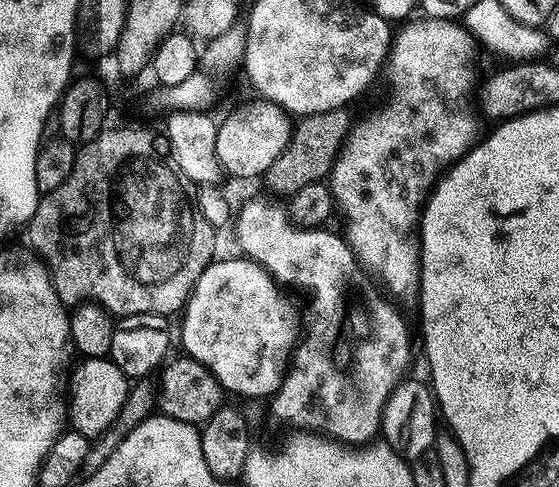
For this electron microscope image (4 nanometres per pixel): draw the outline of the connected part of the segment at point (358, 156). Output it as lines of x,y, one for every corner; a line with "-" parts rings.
421,16
421,21
409,20
404,30
397,32
392,38
392,47
388,51
388,59
382,69
382,77
388,80
388,98
384,101
381,109
376,109
373,113
368,113
360,122
353,124
349,128
347,137
344,138
344,146
340,148
340,153
336,157
336,162
332,164
330,174
330,188
332,199
338,213
344,216
343,236
352,249
356,260
364,266
365,270
393,298
412,297
415,298
420,291
420,238
418,236
418,226
426,202
432,193
434,186
440,181
442,174
451,169
461,157
465,157
477,144
480,133
480,121
476,118
476,113
472,110
472,88
476,85
476,49
478,50
478,41
463,24
457,23
452,19
443,17

